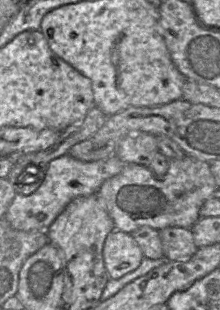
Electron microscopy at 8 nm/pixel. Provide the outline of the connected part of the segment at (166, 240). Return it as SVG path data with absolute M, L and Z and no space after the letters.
M166 227L160 230L159 233L166 261L187 260L199 249L194 242L191 229Z

